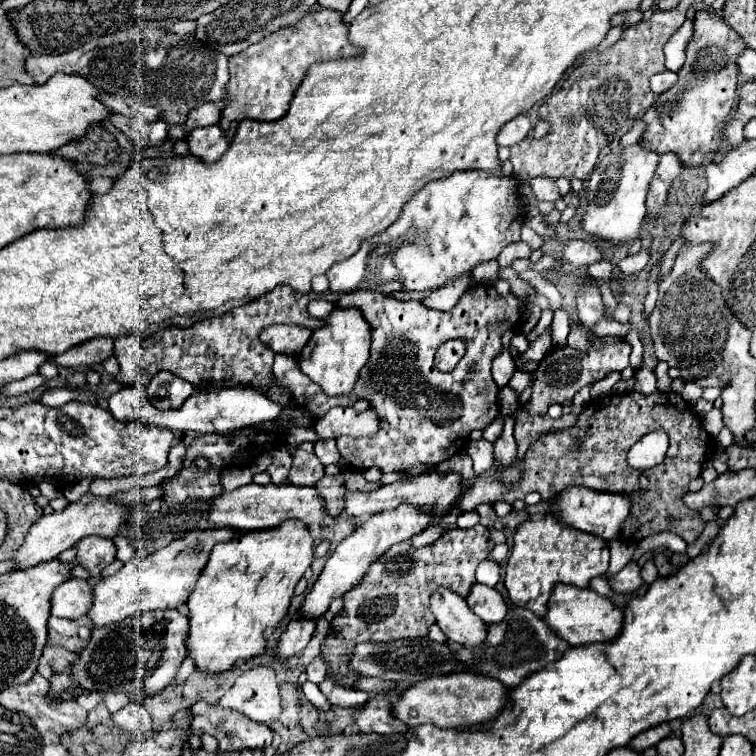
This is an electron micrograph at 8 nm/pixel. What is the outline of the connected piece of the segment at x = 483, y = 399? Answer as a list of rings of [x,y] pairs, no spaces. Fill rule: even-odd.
[[[478,285],[474,289],[468,289],[456,307],[450,311],[434,311],[424,307],[420,301],[398,301],[388,295],[380,295],[378,291],[352,291],[340,295],[336,305],[356,305],[366,321],[372,327],[372,355],[368,361],[368,367],[360,373],[360,383],[356,383],[356,391],[348,395],[348,399],[338,399],[340,405],[354,403],[360,397],[370,399],[370,403],[376,407],[382,419],[380,433],[371,438],[363,437],[338,437],[338,451],[346,465],[354,465],[356,469],[368,469],[378,467],[382,473],[394,473],[402,469],[412,469],[414,465],[438,465],[452,457],[454,453],[460,453],[464,449],[464,441],[468,439],[472,429],[484,429],[496,415],[498,415],[498,385],[492,379],[492,361],[502,353],[502,333],[520,321],[524,303],[514,297],[512,293],[506,297],[500,297],[492,285]],[[448,339],[462,339],[466,343],[466,355],[456,365],[454,371],[442,373],[434,367],[434,353],[440,347],[442,341]],[[470,365],[476,365],[474,371],[470,371]]]

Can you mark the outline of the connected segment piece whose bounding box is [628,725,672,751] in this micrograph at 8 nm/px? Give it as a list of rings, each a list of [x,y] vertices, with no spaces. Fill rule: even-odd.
[[[660,725],[660,727],[652,727],[640,735],[636,735],[636,739],[632,739],[632,743],[628,747],[636,749],[636,751],[644,751],[648,747],[654,747],[660,739],[668,737],[672,733],[672,727],[670,725]]]

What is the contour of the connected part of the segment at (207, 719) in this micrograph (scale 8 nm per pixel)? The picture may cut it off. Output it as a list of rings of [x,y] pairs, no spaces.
[[[214,707],[214,711],[206,715],[192,717],[192,729],[216,737],[220,751],[266,749],[272,743],[270,727],[240,715],[240,711],[228,711],[226,707],[220,707],[220,713],[218,707]]]

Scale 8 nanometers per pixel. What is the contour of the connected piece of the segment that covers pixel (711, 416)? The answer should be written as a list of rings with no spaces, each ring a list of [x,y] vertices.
[[[713,408],[702,419],[703,427],[711,436],[716,436],[723,429],[723,415],[721,410]]]

